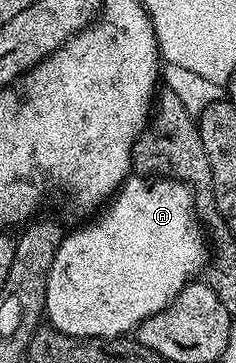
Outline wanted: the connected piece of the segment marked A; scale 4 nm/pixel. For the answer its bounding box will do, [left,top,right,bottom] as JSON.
[43,174,207,340]

